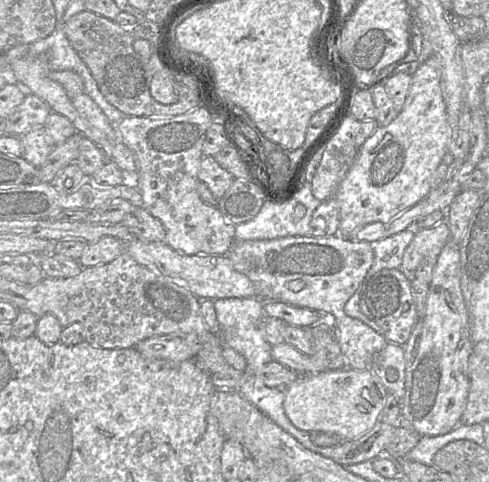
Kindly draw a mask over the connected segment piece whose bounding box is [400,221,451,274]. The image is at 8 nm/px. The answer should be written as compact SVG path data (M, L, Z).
M446 221L417 231L403 253L400 268L408 274L413 274L424 259L436 260L449 240L451 231Z

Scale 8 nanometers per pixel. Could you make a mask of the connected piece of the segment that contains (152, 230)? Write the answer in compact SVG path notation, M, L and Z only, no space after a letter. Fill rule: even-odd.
M136 206L135 209L125 217L124 221L119 224L126 225L131 233L131 237L142 242L165 242L166 230L162 222L152 216L143 206Z

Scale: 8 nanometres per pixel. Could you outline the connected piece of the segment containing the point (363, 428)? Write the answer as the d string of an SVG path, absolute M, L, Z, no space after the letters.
M370 368L327 370L299 378L285 388L283 407L295 427L309 433L339 435L343 441L356 439L380 421L389 391Z

